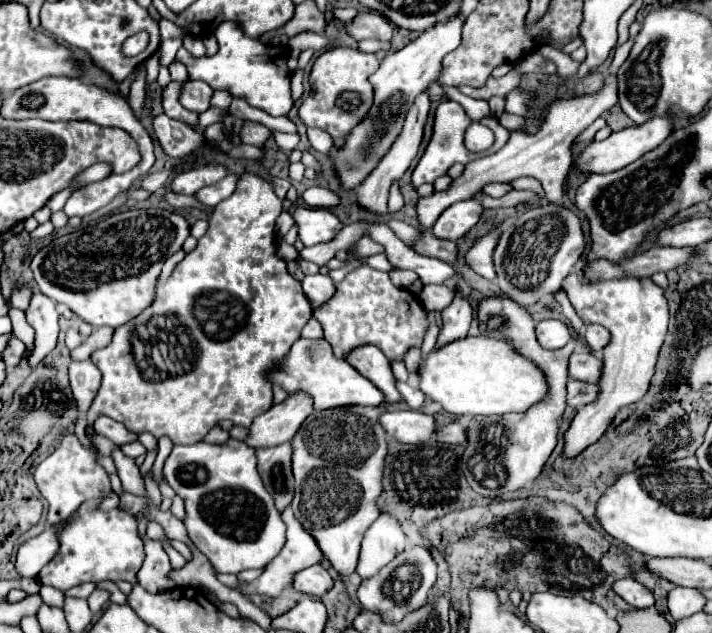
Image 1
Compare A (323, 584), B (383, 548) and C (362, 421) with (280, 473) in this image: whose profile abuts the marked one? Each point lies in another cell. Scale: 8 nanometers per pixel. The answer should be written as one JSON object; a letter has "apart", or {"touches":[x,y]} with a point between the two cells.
{"A":"apart","B":"apart","C":{"touches":[292,473]}}

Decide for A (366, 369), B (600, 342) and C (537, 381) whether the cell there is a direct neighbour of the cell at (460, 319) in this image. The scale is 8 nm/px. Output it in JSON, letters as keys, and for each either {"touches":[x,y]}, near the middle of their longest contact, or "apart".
{"A":"apart","B":"apart","C":{"touches":[450,342]}}

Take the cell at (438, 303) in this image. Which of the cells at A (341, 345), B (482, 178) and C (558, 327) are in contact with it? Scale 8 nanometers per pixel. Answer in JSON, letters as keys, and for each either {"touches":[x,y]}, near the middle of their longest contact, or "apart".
{"A":{"touches":[421,303]},"B":"apart","C":"apart"}

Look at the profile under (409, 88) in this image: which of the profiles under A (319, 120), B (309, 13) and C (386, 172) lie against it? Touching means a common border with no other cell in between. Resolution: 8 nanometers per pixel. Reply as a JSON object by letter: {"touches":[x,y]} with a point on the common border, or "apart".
{"A":{"touches":[367,111]},"B":"apart","C":{"touches":[393,141]}}

